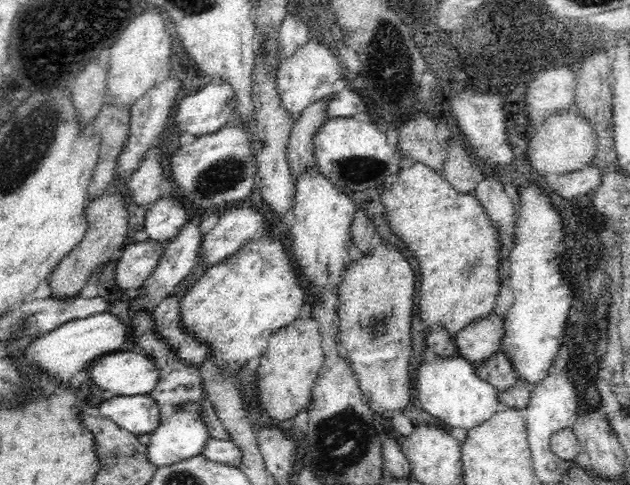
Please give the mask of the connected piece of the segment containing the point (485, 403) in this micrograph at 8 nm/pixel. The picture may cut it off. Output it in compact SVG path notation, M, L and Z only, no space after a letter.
M464 357L434 358L418 368L418 396L424 412L433 416L443 426L450 428L474 428L504 409L498 401L499 392L486 379L476 374L476 367Z

